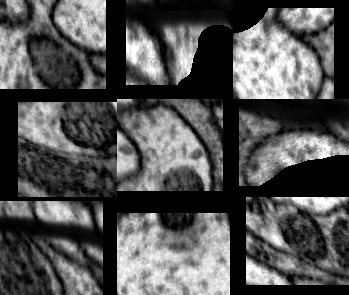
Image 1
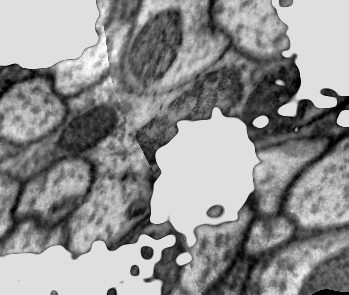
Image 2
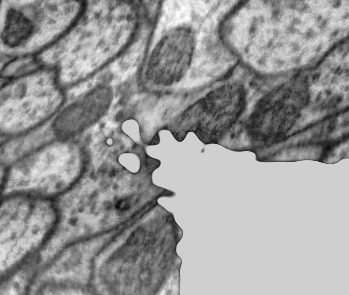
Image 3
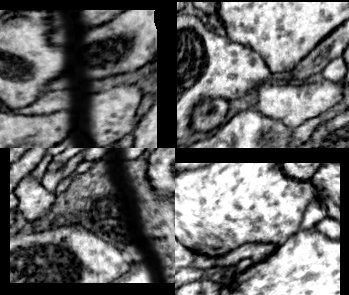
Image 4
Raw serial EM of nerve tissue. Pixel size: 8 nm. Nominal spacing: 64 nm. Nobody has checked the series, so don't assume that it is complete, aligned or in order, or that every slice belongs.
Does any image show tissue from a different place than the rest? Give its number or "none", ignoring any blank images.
4

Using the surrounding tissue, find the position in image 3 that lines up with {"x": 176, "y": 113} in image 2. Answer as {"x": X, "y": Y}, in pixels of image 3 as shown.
{"x": 190, "y": 122}

